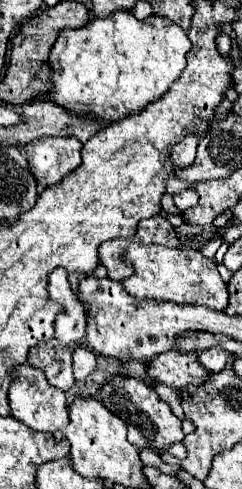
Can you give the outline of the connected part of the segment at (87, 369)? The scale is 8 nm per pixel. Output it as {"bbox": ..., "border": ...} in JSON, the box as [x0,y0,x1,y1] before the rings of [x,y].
{"bbox":[73,346,97,380],"border":[[[85,346],[77,348],[73,352],[73,372],[75,372],[75,380],[85,380],[87,376],[91,376],[97,368],[97,356],[87,350]]]}

